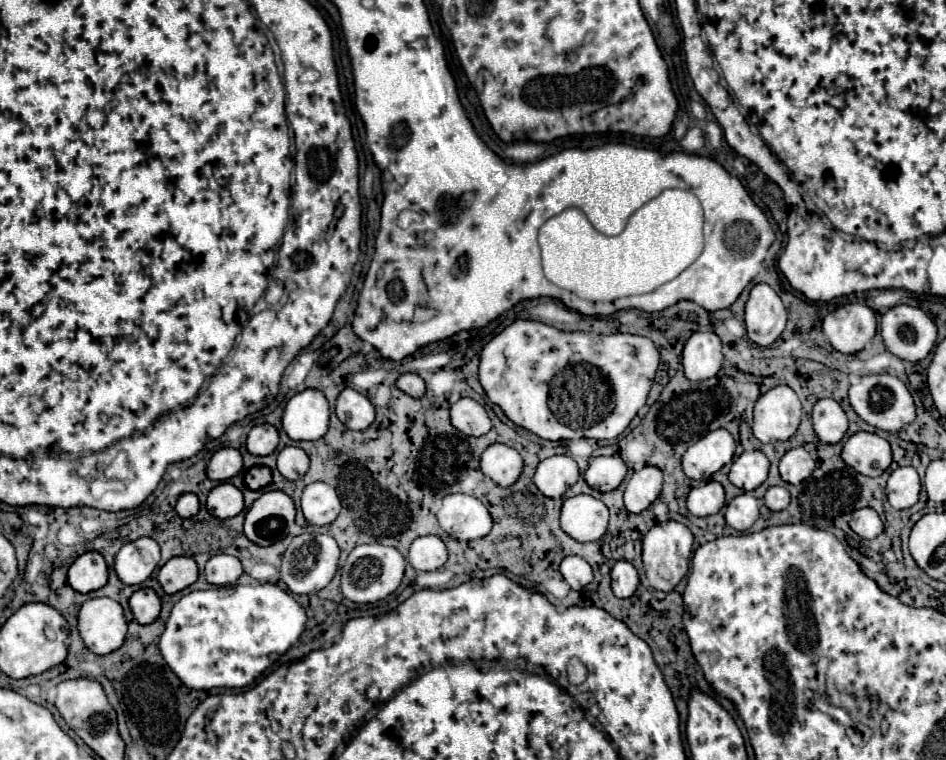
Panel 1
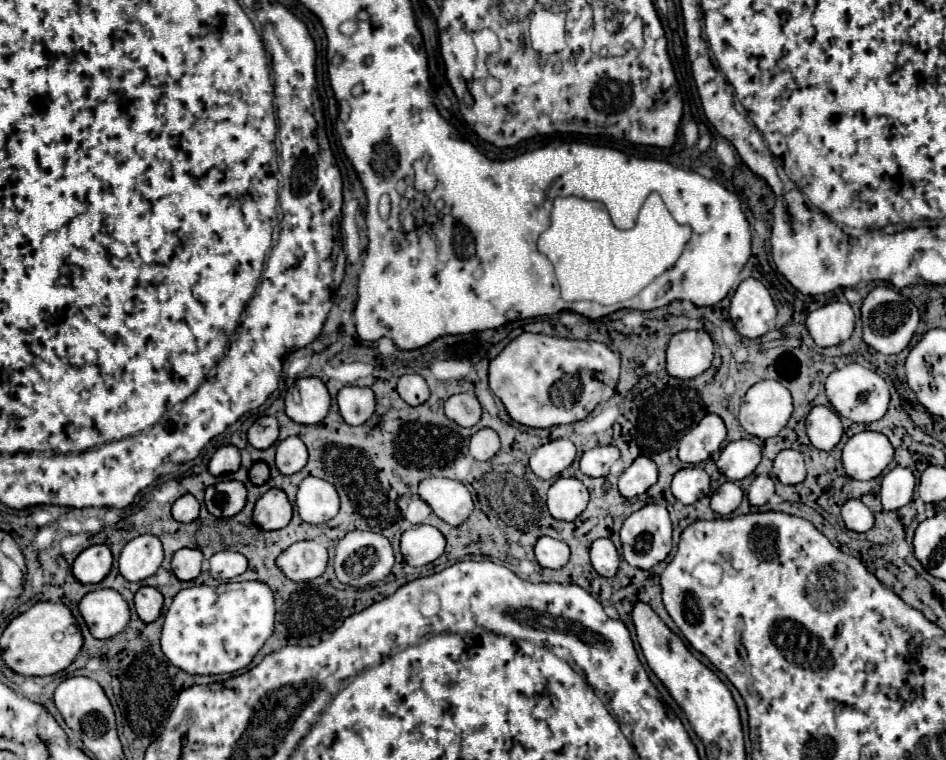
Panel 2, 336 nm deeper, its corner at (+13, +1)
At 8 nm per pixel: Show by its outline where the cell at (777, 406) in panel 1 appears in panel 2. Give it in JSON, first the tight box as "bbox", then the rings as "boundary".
{"bbox":[738,380,790,438],"boundary":[[[762,380],[744,394],[738,420],[748,434],[772,438],[786,426],[790,414],[790,392],[776,380]]]}

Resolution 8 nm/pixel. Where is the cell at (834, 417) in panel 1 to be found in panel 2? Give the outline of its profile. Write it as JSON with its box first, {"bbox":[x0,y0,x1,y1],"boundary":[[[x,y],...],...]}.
{"bbox":[806,406,842,450],"boundary":[[[814,406],[806,416],[806,432],[818,450],[832,450],[842,436],[842,424],[838,414],[826,406]]]}

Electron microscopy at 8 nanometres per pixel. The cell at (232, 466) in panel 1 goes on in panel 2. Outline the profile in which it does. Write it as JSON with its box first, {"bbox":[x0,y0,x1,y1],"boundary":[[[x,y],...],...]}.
{"bbox":[208,444,240,476],"boundary":[[[228,444],[228,446],[220,446],[214,452],[214,456],[208,464],[208,470],[212,476],[220,476],[220,474],[236,472],[238,466],[240,466],[240,450],[236,446]]]}

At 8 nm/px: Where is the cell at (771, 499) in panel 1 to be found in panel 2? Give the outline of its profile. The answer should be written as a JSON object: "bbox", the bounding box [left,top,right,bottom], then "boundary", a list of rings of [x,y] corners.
{"bbox":[748,476,774,506],"boundary":[[[756,476],[748,490],[748,500],[752,506],[764,506],[774,494],[774,482],[770,476]]]}

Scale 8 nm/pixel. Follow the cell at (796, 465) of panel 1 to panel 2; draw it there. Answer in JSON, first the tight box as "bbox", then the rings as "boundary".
{"bbox":[774,450,806,484],"boundary":[[[784,450],[774,460],[774,474],[782,484],[800,484],[806,476],[804,458],[796,450]]]}

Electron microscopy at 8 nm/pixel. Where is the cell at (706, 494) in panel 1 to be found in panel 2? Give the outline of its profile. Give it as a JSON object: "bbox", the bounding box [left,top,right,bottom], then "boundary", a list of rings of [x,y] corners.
{"bbox":[672,468,710,504],"boundary":[[[684,468],[674,474],[672,494],[682,504],[694,504],[696,500],[708,496],[710,492],[710,476],[700,468]]]}

